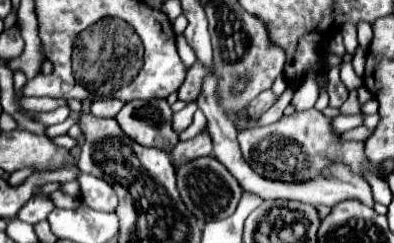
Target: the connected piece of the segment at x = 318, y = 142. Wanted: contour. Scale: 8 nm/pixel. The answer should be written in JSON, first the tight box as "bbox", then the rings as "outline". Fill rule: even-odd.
{"bbox":[239,110,375,182],"outline":[[[303,110],[291,116],[283,116],[271,126],[263,128],[247,128],[239,132],[239,146],[247,164],[265,178],[285,180],[285,182],[301,182],[315,178],[331,160],[343,160],[357,174],[367,166],[375,172],[375,168],[367,162],[363,152],[363,142],[339,142],[339,136],[331,130],[331,120],[325,118],[319,110]]]}

